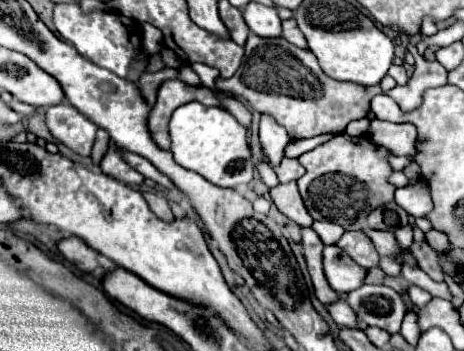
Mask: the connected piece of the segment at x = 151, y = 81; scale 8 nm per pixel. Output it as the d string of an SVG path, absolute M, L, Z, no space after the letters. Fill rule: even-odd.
M164 68L160 72L154 72L154 74L148 74L144 72L138 80L138 88L140 88L140 94L142 98L148 102L148 106L152 106L156 102L156 92L158 92L158 86L168 80L168 78L178 78L178 70L172 70L172 68Z

